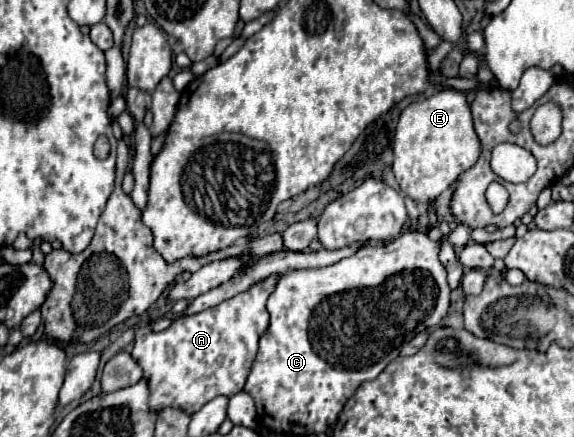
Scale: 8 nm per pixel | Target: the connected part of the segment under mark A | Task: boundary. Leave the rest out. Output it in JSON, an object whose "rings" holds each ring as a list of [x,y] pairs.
{"rings":[[[275,276],[267,278],[215,308],[173,320],[173,324],[163,332],[139,336],[131,354],[143,368],[143,376],[149,382],[149,406],[153,410],[175,406],[195,414],[203,404],[219,394],[233,396],[241,392],[257,354],[257,342],[269,326],[265,302],[275,290],[275,284]]]}

